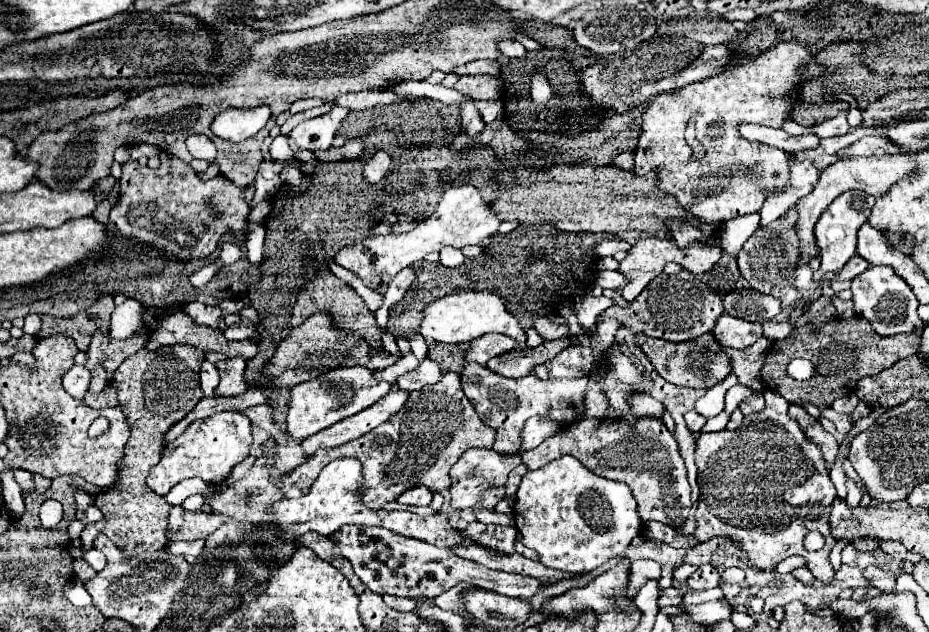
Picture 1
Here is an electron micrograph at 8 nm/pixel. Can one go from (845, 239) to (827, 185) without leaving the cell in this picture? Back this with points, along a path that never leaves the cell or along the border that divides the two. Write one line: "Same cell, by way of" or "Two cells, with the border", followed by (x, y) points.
Two cells, with the border (820, 256), (821, 248), (817, 245), (814, 228), (824, 210), (840, 194), (855, 189), (864, 191), (876, 199)

